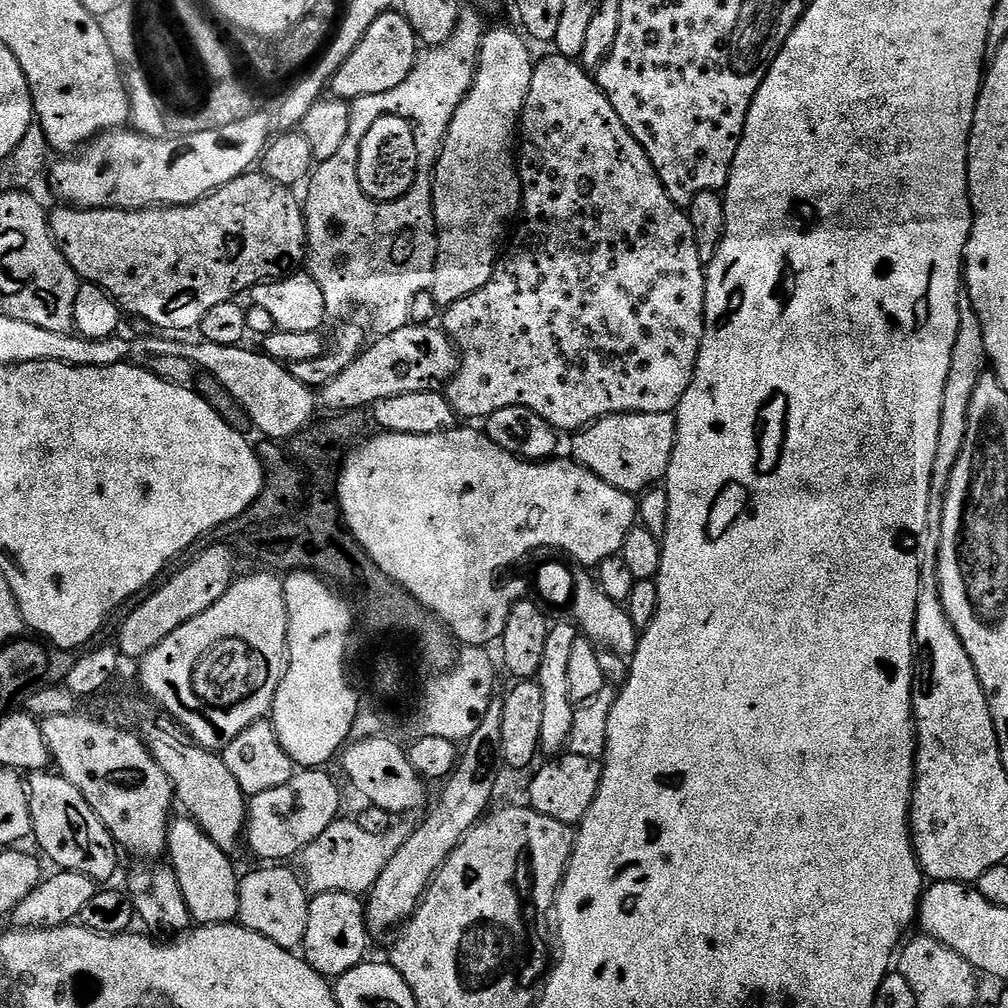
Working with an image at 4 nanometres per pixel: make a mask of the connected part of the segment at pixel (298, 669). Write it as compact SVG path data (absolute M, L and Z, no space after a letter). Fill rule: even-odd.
M318 578L310 584L309 596L287 597L288 602L288 655L284 676L276 691L272 703L270 719L278 734L282 750L292 760L293 765L304 770L320 770L349 743L351 727L354 726L358 698L349 673L341 665L341 653L344 651L344 637L348 628L348 610L330 592L320 586Z

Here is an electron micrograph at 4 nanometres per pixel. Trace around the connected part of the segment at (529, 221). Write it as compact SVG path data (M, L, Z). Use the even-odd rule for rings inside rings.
M559 54L551 55L546 57L545 60L537 59L535 61L532 69L530 90L526 94L524 109L520 112L520 122L518 125L518 167L522 185L522 220L524 216L524 229L520 232L520 245L509 256L504 254L497 259L494 274L490 278L490 282L486 282L486 286L482 286L482 290L470 294L465 300L459 300L458 302L447 305L443 309L444 321L442 321L442 327L460 351L460 367L456 369L456 375L448 381L446 395L448 405L456 412L457 417L460 418L469 416L470 419L476 420L479 416L481 418L492 416L498 410L529 408L530 410L534 410L534 414L541 416L548 425L555 428L557 433L564 434L564 432L568 432L567 434L575 434L587 428L588 425L596 423L597 420L601 420L604 416L617 416L623 412L658 414L659 412L672 412L680 407L680 399L686 394L686 390L690 386L692 375L696 369L696 359L700 353L700 339L704 337L704 277L706 275L706 265L700 261L698 246L696 245L696 235L692 229L692 220L688 217L687 211L668 197L666 190L662 186L662 182L658 178L658 174L654 170L654 166L650 162L650 158L646 154L646 150L642 150L642 146L638 146L638 142L632 137L630 130L626 130L626 126L622 126L622 118L618 118L614 106L610 106L606 94L596 85L596 81L590 75L589 69L585 68L583 64L577 62L575 59Z

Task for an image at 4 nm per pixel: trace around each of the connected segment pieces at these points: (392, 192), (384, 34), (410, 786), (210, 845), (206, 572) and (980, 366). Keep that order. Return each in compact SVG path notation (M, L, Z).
M379 116L360 142L358 174L360 188L376 203L402 197L416 180L419 148L409 122L401 116Z
M393 10L382 14L370 30L358 42L358 50L346 58L344 65L334 74L330 85L331 91L345 102L358 102L364 96L377 96L394 90L394 86L402 86L412 73L412 67L418 59L418 41L410 22L403 11Z
M375 734L368 740L358 740L349 743L343 749L344 772L348 780L368 799L367 803L373 808L381 808L391 812L393 817L400 818L403 812L412 812L420 808L427 798L424 789L425 781L416 772L409 760L409 753L392 740L387 740L382 734Z
M187 818L173 819L169 823L166 856L170 861L171 868L176 871L178 886L182 886L182 898L186 898L186 906L197 925L230 924L239 917L240 882L238 871L236 872L235 866L232 865L233 857L229 853L222 851L214 842L210 842L210 838L196 823Z
M208 548L201 556L194 557L192 564L186 565L181 572L174 573L168 584L162 585L153 596L145 595L139 601L141 604L125 618L124 625L120 628L120 644L118 643L121 657L139 658L154 650L154 646L158 646L170 634L174 634L178 626L190 622L190 618L214 606L214 602L218 602L218 598L226 594L233 579L232 556L226 549Z
M967 298L958 302L958 338L954 338L954 354L950 354L950 374L946 374L946 391L942 394L942 422L938 426L938 454L934 454L932 493L928 506L928 532L939 533L944 513L944 495L950 482L950 474L962 454L962 442L966 442L966 422L970 414L970 398L974 398L974 386L978 386L986 372L986 342L982 338L982 324L974 306Z

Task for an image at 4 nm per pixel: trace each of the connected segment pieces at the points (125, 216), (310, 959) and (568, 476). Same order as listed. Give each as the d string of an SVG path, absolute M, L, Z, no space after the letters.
M245 174L201 200L179 204L177 208L59 206L51 209L50 227L61 254L81 281L97 284L113 296L125 313L146 318L156 330L184 334L187 328L199 329L202 318L218 302L239 297L239 292L247 293L255 284L281 279L295 269L292 267L299 260L301 263L305 259L308 235L304 210L296 194L269 176Z
M317 892L308 901L306 934L302 955L306 963L325 978L335 978L354 970L354 966L365 963L368 952L369 933L366 931L364 910L366 904L361 897L345 892Z
M457 426L443 432L434 434L398 434L397 432L384 432L372 434L359 446L353 447L348 456L348 461L340 468L340 477L334 481L334 496L338 501L338 512L342 517L343 526L350 533L353 540L363 549L372 552L385 572L405 583L416 596L424 600L428 607L435 609L438 621L445 624L464 646L491 646L504 635L504 627L508 621L508 614L513 604L521 599L522 592L516 588L508 588L496 596L496 572L508 568L520 556L520 536L528 548L557 548L565 557L577 560L580 564L595 566L606 558L617 555L630 529L638 524L638 500L631 492L624 492L621 488L615 488L607 484L601 476L595 476L588 468L581 464L560 460L561 458L549 458L543 462L521 460L518 456L511 456L506 450L502 450L483 431L475 432L472 428Z

